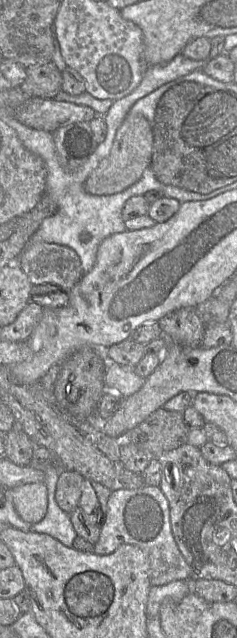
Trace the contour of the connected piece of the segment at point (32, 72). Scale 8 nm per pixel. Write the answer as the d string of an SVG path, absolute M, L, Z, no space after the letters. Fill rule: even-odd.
M53 62L26 68L26 79L19 89L28 97L54 99L62 87L62 72Z

